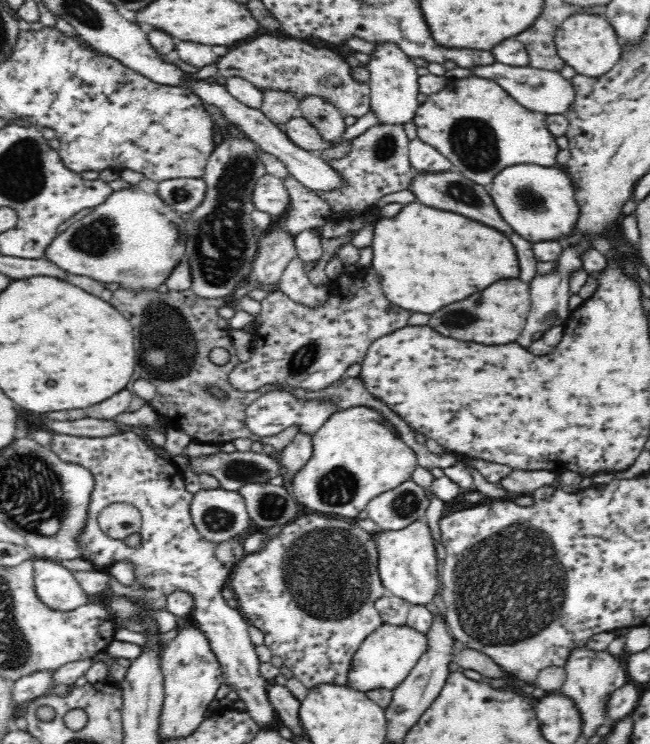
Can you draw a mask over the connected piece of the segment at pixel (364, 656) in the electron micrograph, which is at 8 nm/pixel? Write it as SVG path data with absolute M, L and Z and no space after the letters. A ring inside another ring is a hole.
M383 623L368 635L353 654L347 686L360 692L385 688L393 691L416 666L422 652L426 652L426 635L406 625Z

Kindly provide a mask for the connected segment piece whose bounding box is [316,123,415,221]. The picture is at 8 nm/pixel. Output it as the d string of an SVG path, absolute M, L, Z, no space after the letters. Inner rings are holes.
M378 123L352 140L346 156L330 160L328 163L342 175L344 182L340 188L328 192L316 191L330 205L329 220L338 221L368 212L382 196L406 190L415 175L408 157L410 141L402 125Z

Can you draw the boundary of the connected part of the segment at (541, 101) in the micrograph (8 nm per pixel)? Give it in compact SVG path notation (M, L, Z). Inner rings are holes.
M494 62L489 65L473 66L469 68L471 74L478 78L494 80L512 98L522 106L542 114L564 114L575 98L575 90L570 81L565 80L559 72L544 70L530 66L514 67Z

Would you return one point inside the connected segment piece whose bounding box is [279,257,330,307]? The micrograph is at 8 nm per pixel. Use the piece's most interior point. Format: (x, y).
(294, 282)

